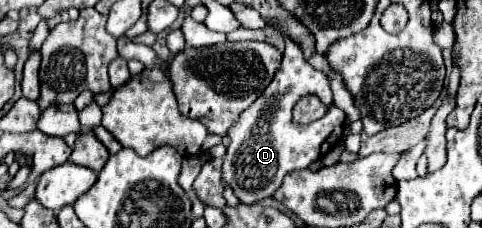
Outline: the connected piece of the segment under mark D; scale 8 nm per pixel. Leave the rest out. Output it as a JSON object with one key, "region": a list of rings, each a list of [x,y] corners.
{"region":[[[286,39],[286,51],[280,69],[264,93],[240,113],[240,119],[228,129],[228,151],[224,155],[222,179],[234,189],[242,203],[258,203],[276,193],[288,171],[306,169],[312,161],[326,155],[342,139],[346,115],[342,109],[330,105],[330,111],[310,123],[294,125],[290,121],[290,111],[302,95],[318,95],[322,103],[332,103],[330,81],[322,71],[316,71],[304,57],[296,43]]]}

